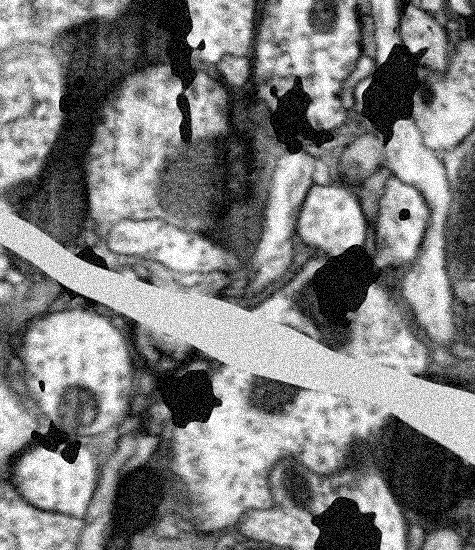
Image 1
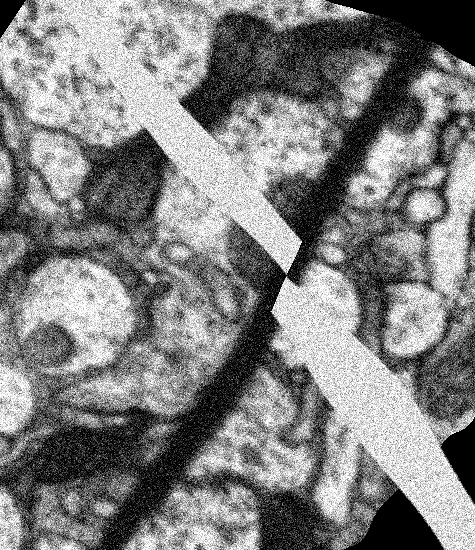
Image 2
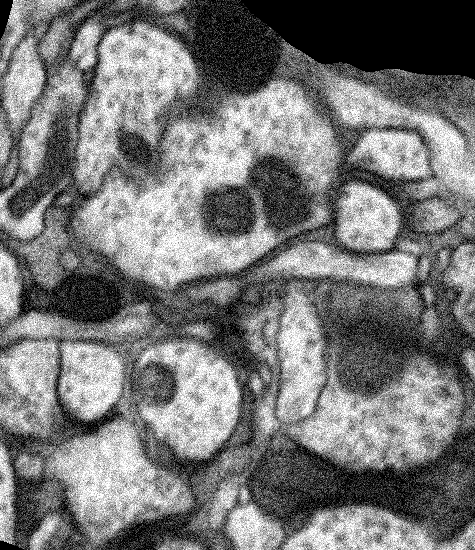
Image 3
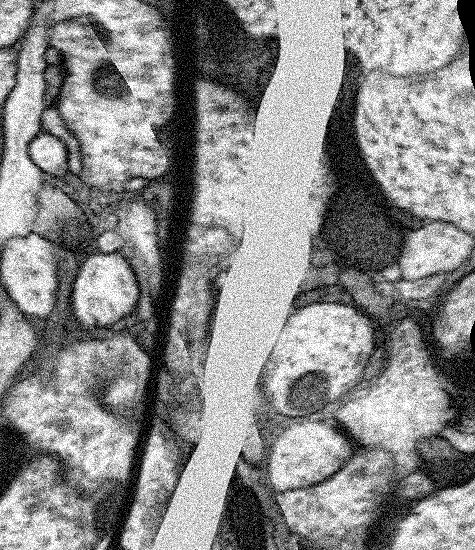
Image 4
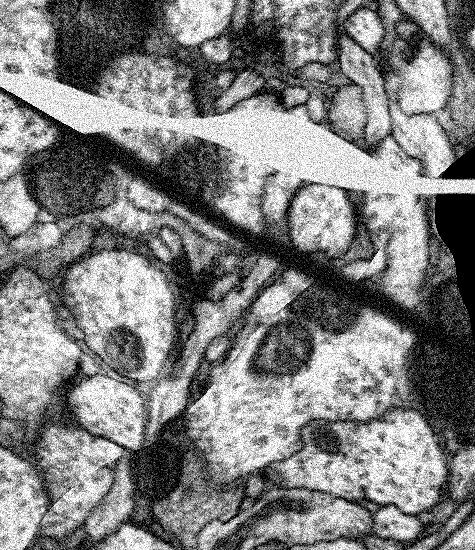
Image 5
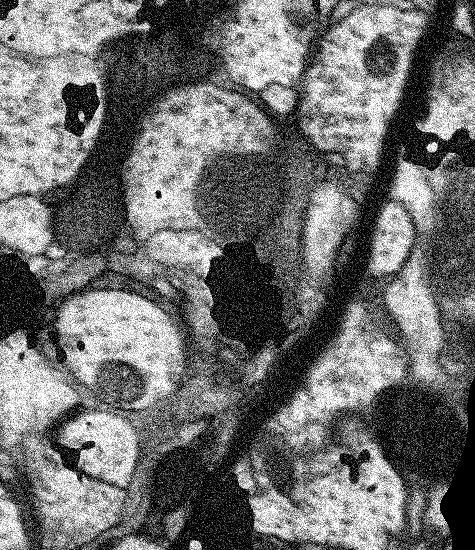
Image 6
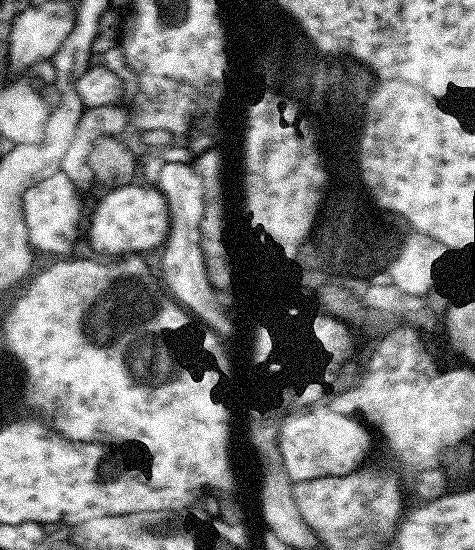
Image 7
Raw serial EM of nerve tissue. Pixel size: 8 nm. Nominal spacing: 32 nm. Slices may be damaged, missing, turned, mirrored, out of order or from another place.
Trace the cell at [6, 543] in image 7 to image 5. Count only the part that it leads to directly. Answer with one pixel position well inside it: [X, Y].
[391, 523]

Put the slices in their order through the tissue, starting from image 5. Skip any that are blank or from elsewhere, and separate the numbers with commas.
5, 7, 3, 1, 6, 4, 2

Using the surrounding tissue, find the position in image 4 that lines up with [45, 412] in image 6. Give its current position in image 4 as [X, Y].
[367, 429]

